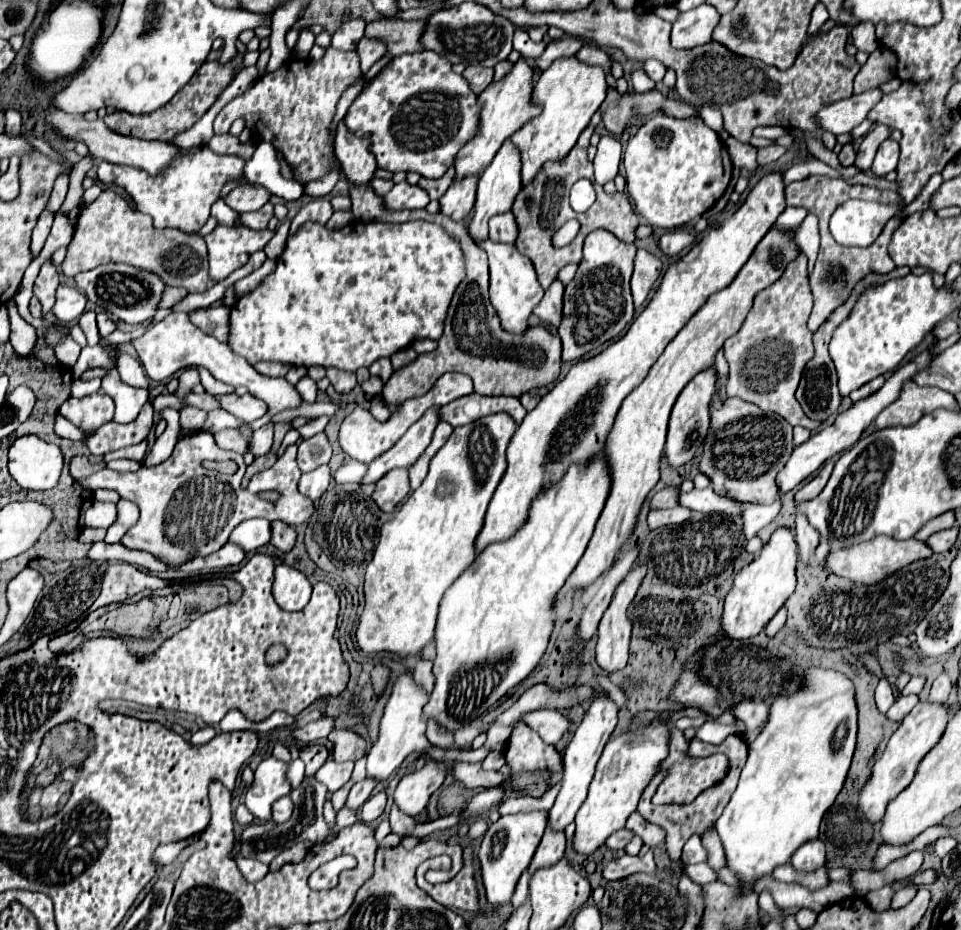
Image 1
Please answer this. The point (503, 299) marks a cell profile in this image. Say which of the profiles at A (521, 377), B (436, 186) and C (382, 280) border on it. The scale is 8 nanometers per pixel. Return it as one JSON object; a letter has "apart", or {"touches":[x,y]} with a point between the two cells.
{"A":{"touches":[489,297]},"B":"apart","C":"apart"}

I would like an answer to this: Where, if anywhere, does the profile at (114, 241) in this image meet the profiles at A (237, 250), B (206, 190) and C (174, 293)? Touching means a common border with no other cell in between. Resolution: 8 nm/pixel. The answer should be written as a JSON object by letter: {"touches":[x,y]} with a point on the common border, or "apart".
{"A":{"touches":[207,261]},"B":{"touches":[162,227]},"C":{"touches":[178,286]}}

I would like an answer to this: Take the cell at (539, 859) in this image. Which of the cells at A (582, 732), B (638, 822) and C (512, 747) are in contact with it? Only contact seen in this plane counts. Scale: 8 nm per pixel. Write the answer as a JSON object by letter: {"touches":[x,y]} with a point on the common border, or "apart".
{"A":{"touches":[555,830]},"B":"apart","C":"apart"}

